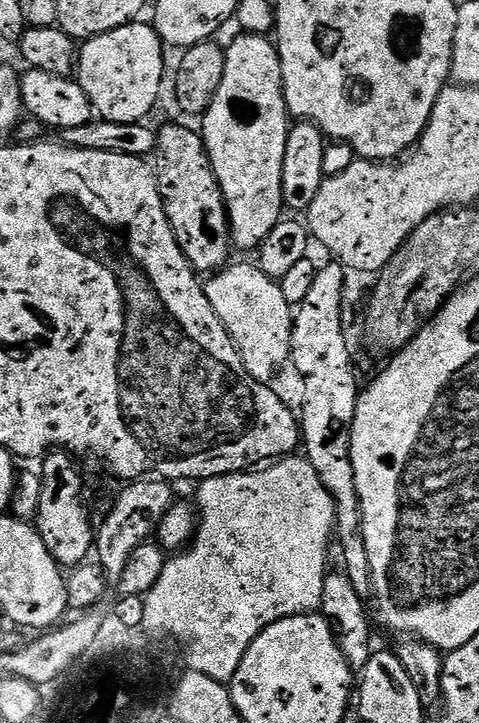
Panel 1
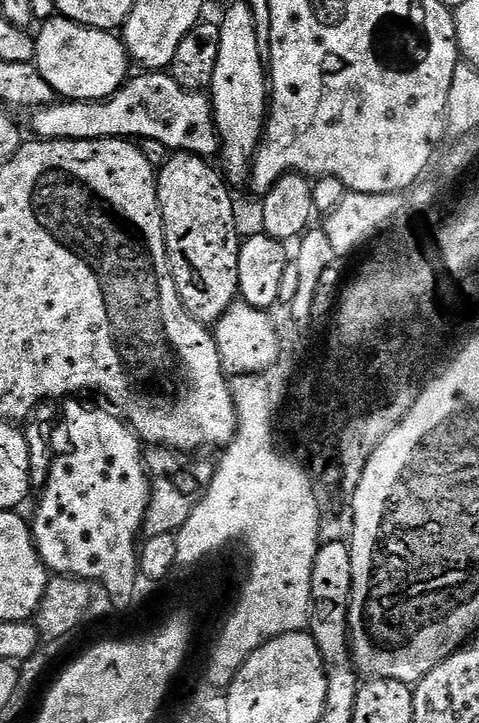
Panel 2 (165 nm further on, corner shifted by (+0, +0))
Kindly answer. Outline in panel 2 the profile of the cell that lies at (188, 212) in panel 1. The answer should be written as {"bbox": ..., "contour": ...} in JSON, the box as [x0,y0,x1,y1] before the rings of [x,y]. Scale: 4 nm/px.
{"bbox":[158,154,242,326],"contour":[[[174,154],[159,169],[158,187],[160,189],[160,209],[164,219],[164,237],[168,247],[168,261],[172,267],[172,277],[178,286],[178,294],[186,310],[205,326],[215,325],[229,307],[237,302],[240,294],[238,280],[238,256],[242,235],[236,229],[236,208],[225,177],[211,168],[209,161],[202,156]]]}

